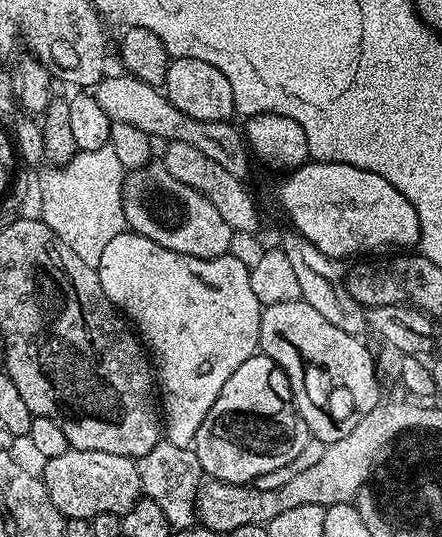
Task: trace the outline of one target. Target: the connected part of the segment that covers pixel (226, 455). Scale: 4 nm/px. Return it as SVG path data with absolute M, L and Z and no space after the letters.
M256 353L241 361L237 373L225 381L213 409L195 434L193 450L204 476L221 483L251 485L257 477L289 465L293 457L301 457L309 432L294 402L283 400L271 384L271 374L276 371L268 355Z

